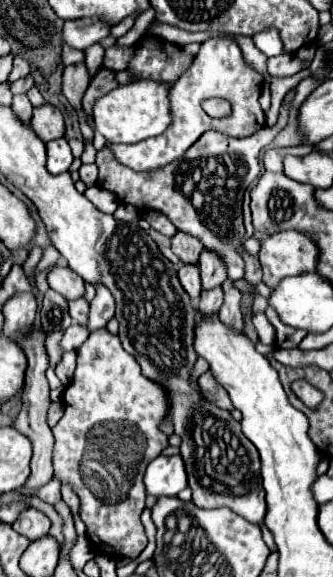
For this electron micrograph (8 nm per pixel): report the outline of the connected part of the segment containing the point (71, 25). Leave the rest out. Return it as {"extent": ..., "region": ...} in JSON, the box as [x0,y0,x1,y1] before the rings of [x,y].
{"extent":[63,17,111,49],"region":[[[83,17],[77,21],[65,21],[63,25],[63,43],[73,49],[87,49],[89,45],[101,41],[111,33],[111,25],[97,17]]]}

